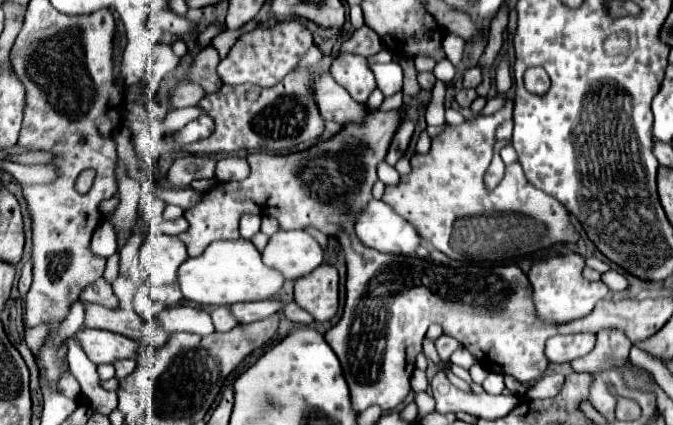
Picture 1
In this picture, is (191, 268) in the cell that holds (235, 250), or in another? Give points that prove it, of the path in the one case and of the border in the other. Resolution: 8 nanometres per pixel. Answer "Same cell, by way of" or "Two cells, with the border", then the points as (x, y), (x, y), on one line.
Same cell, by way of (213, 269)

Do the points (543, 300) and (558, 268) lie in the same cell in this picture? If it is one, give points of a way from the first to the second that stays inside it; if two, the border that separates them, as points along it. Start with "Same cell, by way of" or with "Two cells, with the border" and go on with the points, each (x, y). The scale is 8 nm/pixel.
Same cell, by way of (559, 299)

